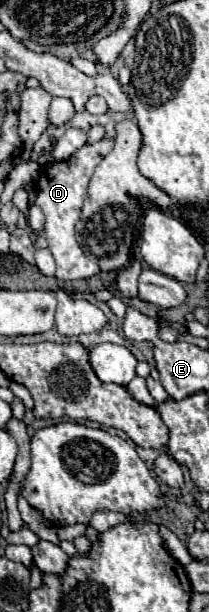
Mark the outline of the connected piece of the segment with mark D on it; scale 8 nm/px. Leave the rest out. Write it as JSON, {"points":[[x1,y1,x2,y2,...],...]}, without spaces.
{"points":[[102,137,96,143,84,143,68,159,48,163,46,173,40,173,36,179,38,195,36,195,34,203,44,211,44,217,46,217,46,223,44,223,42,231,38,231,38,235,42,235,48,241,48,249,52,251,52,255,56,259,56,277,58,279,88,279,88,277,100,273,100,267,84,255,82,247,76,241,76,221,80,219,80,209,86,199,88,181,90,181,96,165,112,151,112,147,114,147,112,137]]}

